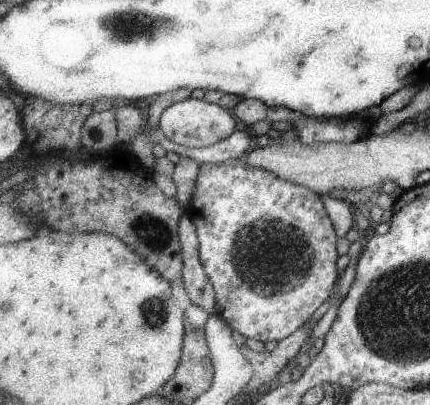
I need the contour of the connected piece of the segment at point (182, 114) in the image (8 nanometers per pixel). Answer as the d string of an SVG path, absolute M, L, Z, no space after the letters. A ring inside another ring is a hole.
M189 98L173 104L165 111L160 121L160 127L161 133L175 143L189 147L209 147L221 139L231 137L237 131L239 121L237 121L237 115L232 110L213 104L205 98Z

